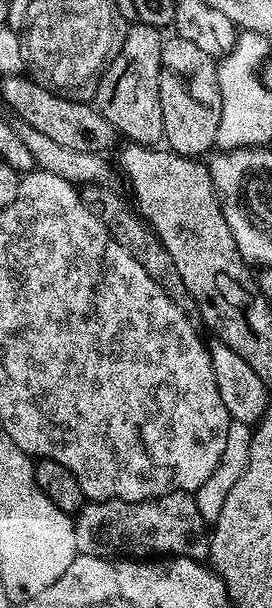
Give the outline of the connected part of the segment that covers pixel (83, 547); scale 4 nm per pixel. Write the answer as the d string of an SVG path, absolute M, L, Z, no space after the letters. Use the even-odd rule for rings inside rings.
M190 492L165 494L143 502L121 502L119 498L113 498L110 502L87 501L86 505L73 515L73 519L79 554L115 560L123 556L129 556L134 560L154 560L159 556L206 560L210 556L208 523L200 516L200 508L196 508L196 500Z

